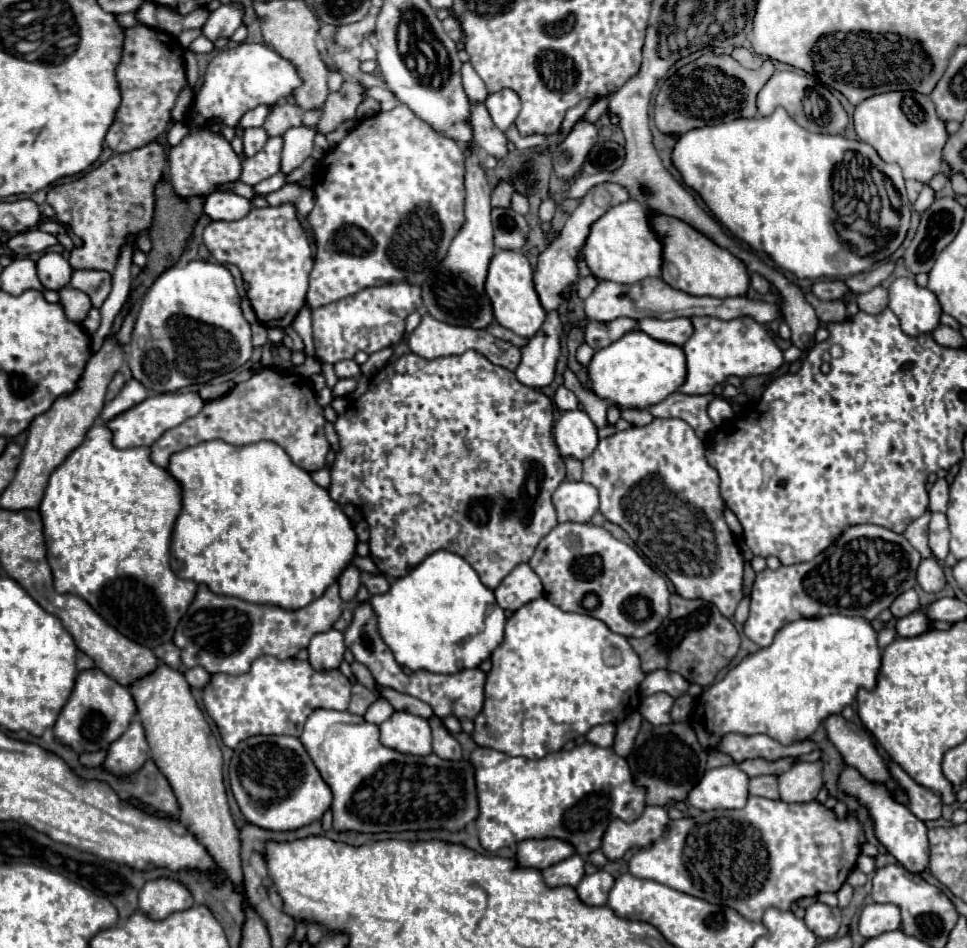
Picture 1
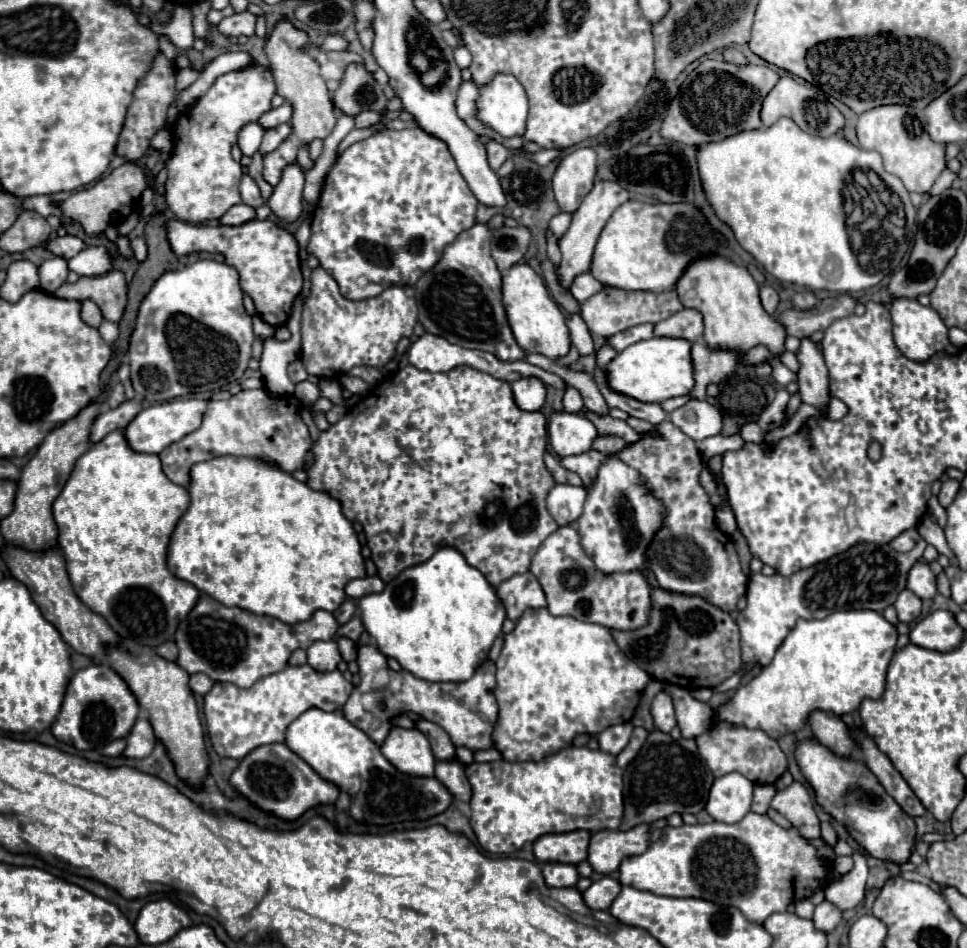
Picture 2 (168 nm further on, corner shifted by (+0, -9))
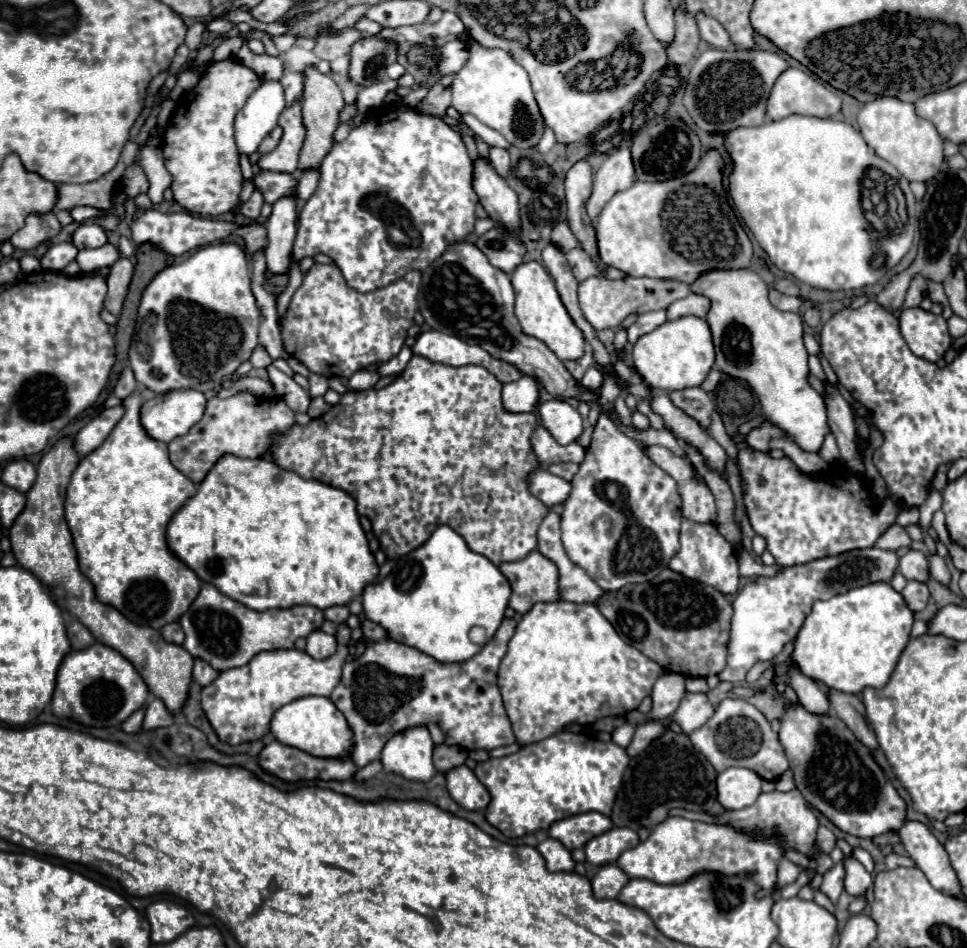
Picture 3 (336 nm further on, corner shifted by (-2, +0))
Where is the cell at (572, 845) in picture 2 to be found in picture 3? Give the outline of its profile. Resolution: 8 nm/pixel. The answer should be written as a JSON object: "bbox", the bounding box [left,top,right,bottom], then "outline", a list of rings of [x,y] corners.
{"bbox":[548,811,612,851],"outline":[[[590,811],[590,813],[572,815],[568,819],[560,819],[552,823],[548,829],[548,835],[558,839],[568,851],[574,851],[574,849],[584,847],[588,839],[608,831],[610,827],[612,827],[610,817]]]}

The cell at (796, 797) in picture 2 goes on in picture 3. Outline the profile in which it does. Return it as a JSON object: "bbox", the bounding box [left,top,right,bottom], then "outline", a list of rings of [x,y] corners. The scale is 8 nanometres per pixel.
{"bbox":[692,789,834,875],"outline":[[[792,789],[788,793],[782,791],[772,791],[772,793],[762,793],[754,805],[740,809],[740,811],[724,811],[720,817],[712,817],[708,813],[700,813],[698,817],[694,815],[692,819],[700,819],[700,821],[708,821],[708,823],[732,823],[736,829],[740,831],[752,831],[754,827],[770,833],[774,829],[782,831],[786,835],[786,841],[790,845],[794,845],[798,851],[802,851],[808,857],[814,857],[818,863],[818,873],[824,875],[826,871],[830,871],[834,867],[832,859],[828,855],[818,853],[816,845],[814,845],[814,837],[816,837],[816,829],[818,829],[818,819],[814,815],[814,811],[808,807],[808,801],[804,799],[804,795],[798,789]]]}

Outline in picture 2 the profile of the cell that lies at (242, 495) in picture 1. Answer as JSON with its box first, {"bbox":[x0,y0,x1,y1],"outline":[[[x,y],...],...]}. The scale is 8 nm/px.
{"bbox":[168,456,366,624],"outline":[[[236,456],[198,462],[190,478],[190,506],[170,538],[168,568],[220,604],[296,624],[310,620],[316,610],[334,612],[348,598],[344,586],[354,578],[366,578],[358,536],[328,492],[312,490],[266,462]]]}

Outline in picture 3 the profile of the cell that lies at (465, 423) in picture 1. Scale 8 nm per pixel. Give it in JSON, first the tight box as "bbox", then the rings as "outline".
{"bbox":[272,355,550,567],"outline":[[[414,355],[410,359],[408,367],[398,375],[398,379],[394,379],[384,389],[378,389],[378,391],[376,389],[370,389],[370,391],[348,391],[348,393],[342,395],[340,403],[334,405],[334,409],[330,409],[322,417],[312,419],[308,425],[294,425],[292,431],[288,431],[284,437],[276,437],[274,439],[274,447],[272,447],[272,457],[274,457],[274,461],[282,469],[294,471],[294,473],[298,473],[304,479],[316,479],[316,481],[328,483],[328,485],[338,487],[338,489],[346,491],[348,495],[352,495],[352,499],[356,501],[358,513],[362,513],[362,515],[366,515],[370,519],[374,535],[380,541],[380,549],[386,553],[388,559],[398,559],[402,555],[408,555],[410,551],[422,547],[430,539],[430,535],[434,533],[436,527],[448,525],[458,535],[464,537],[466,545],[472,551],[488,557],[498,567],[502,563],[520,561],[530,551],[536,549],[538,527],[540,527],[542,519],[550,511],[538,497],[534,497],[530,493],[530,485],[528,485],[528,475],[542,467],[542,463],[534,455],[532,443],[530,443],[536,425],[538,425],[536,413],[510,413],[510,411],[504,409],[504,405],[502,405],[502,383],[488,369],[484,369],[480,365],[448,367],[448,365],[442,365],[442,363],[432,363],[426,357]]]}

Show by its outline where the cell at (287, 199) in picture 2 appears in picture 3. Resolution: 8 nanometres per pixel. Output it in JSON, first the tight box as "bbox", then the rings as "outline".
{"bbox":[266,195,298,273],"outline":[[[282,195],[272,205],[272,215],[266,221],[268,245],[266,245],[266,267],[272,273],[286,273],[290,267],[292,243],[296,237],[298,221],[298,199],[296,195]]]}

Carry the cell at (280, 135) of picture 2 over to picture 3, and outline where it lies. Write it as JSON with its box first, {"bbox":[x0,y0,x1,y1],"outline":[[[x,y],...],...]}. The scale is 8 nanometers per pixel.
{"bbox":[258,125,282,155],"outline":[[[276,125],[266,137],[264,137],[264,141],[260,143],[260,147],[258,147],[258,151],[264,155],[264,153],[268,153],[268,151],[272,151],[276,145],[278,145],[278,141],[280,141],[280,137],[282,137],[282,127],[280,125]]]}

